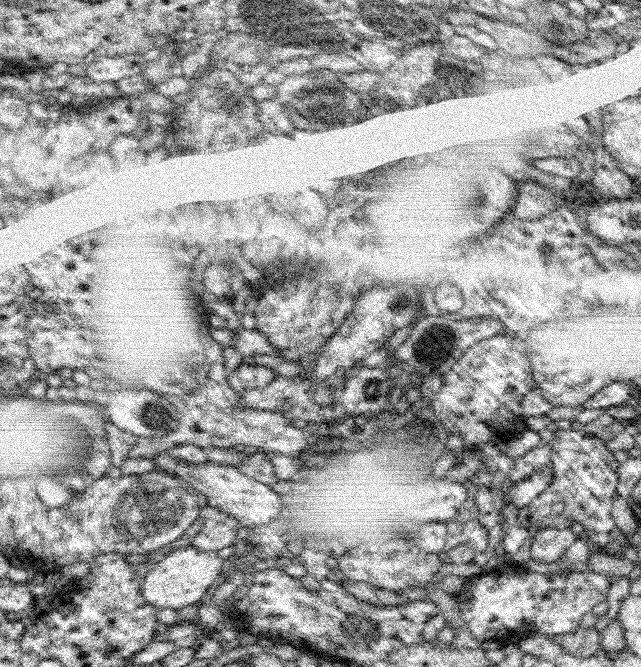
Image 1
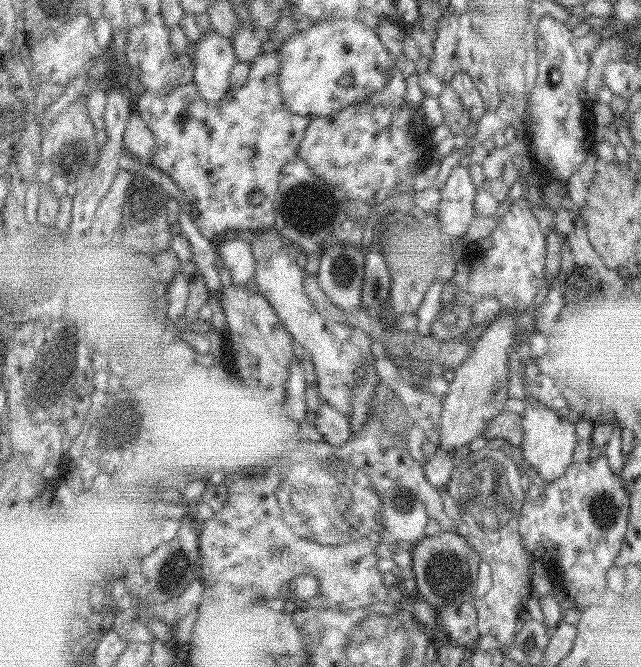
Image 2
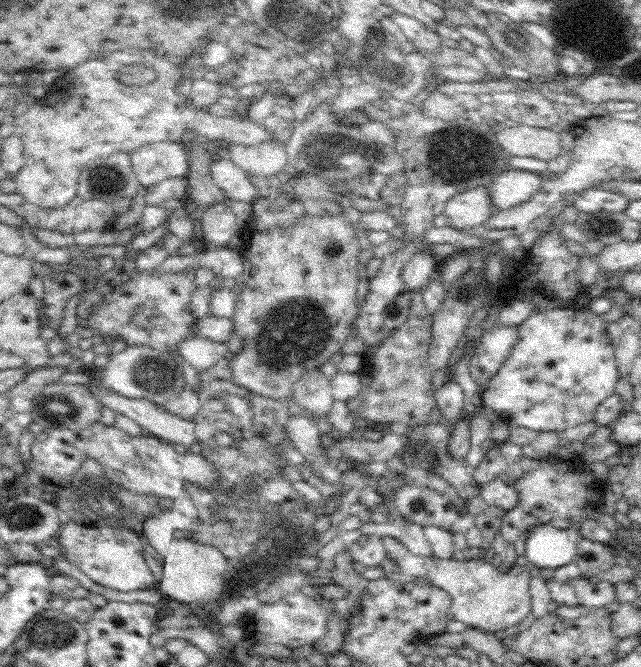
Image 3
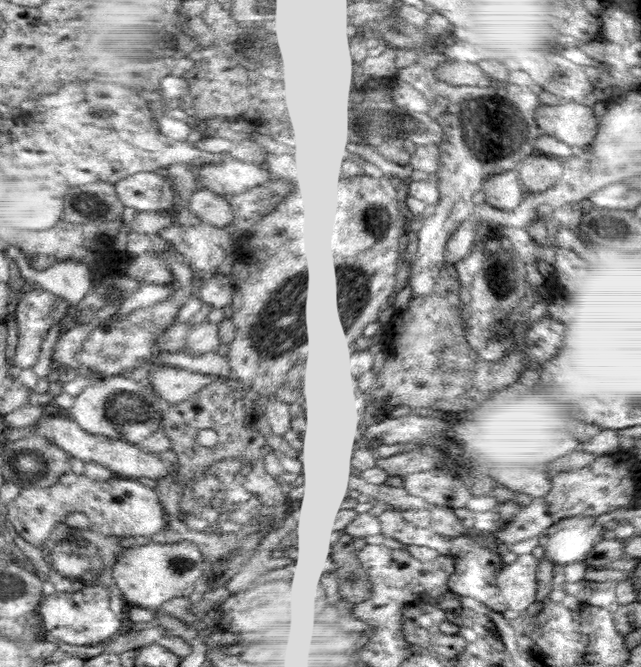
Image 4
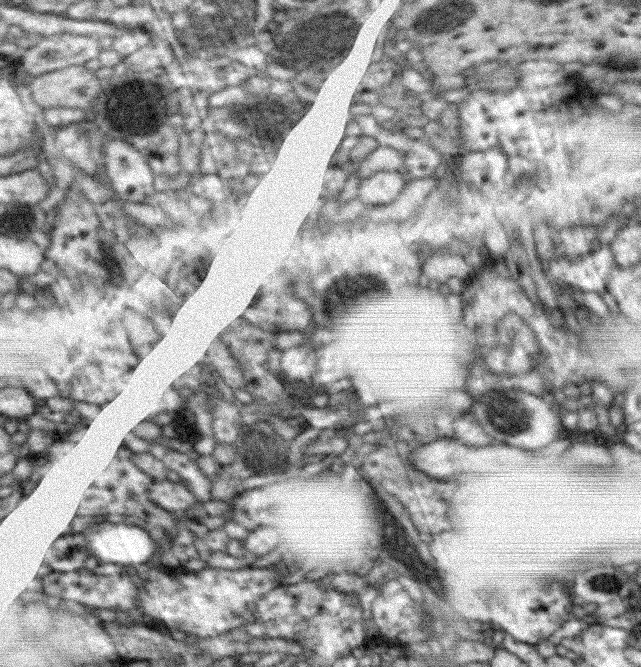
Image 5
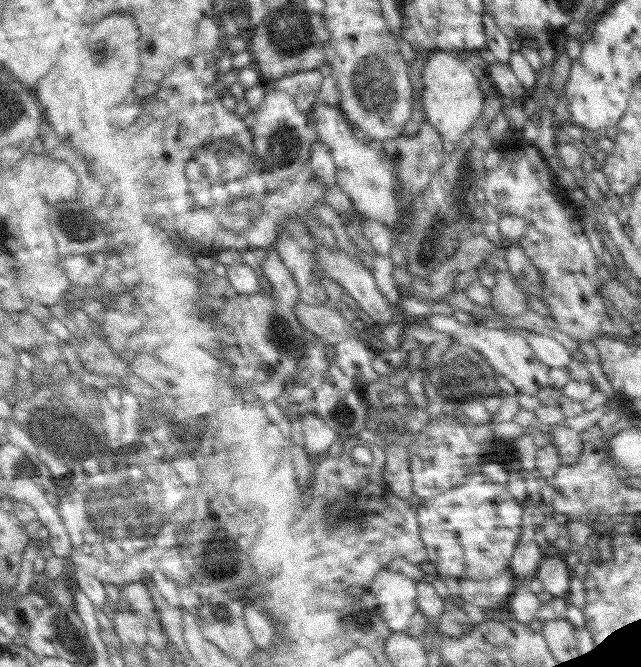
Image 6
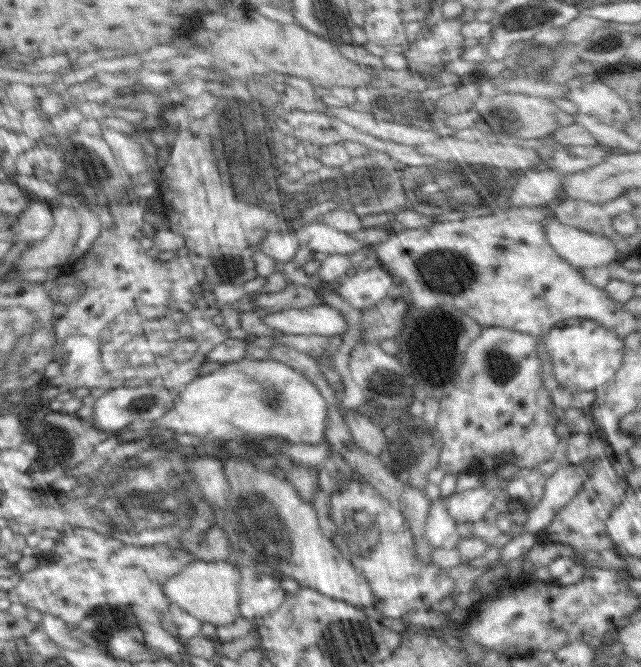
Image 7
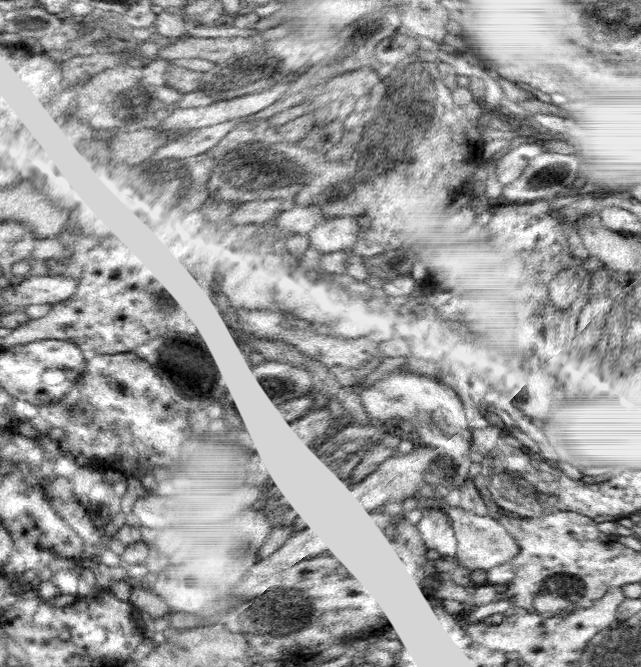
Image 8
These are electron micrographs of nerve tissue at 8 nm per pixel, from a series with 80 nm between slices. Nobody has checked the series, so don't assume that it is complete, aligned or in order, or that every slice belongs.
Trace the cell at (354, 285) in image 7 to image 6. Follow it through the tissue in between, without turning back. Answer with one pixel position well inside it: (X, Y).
(318, 436)

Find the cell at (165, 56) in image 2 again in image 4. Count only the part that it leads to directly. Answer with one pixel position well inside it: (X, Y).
(617, 197)

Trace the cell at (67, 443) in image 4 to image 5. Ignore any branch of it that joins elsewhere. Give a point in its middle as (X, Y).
(444, 462)

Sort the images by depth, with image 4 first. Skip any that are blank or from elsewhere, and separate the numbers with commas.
4, 3, 5, 6, 1, 2, 8, 7

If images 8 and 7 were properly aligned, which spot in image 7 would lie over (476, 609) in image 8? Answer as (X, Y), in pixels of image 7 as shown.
(209, 662)

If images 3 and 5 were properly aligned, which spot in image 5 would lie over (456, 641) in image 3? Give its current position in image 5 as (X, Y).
(251, 648)

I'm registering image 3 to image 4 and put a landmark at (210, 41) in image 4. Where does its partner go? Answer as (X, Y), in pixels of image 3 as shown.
(255, 8)

